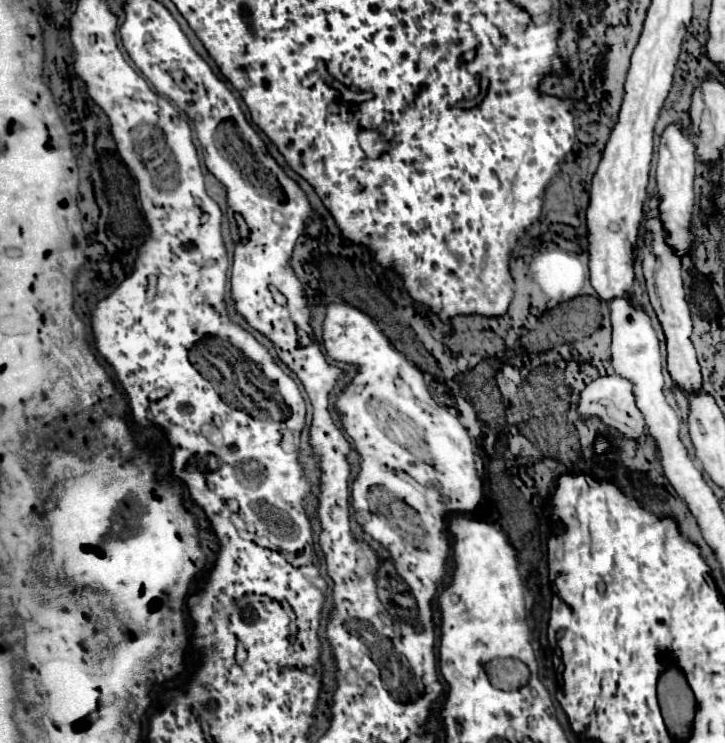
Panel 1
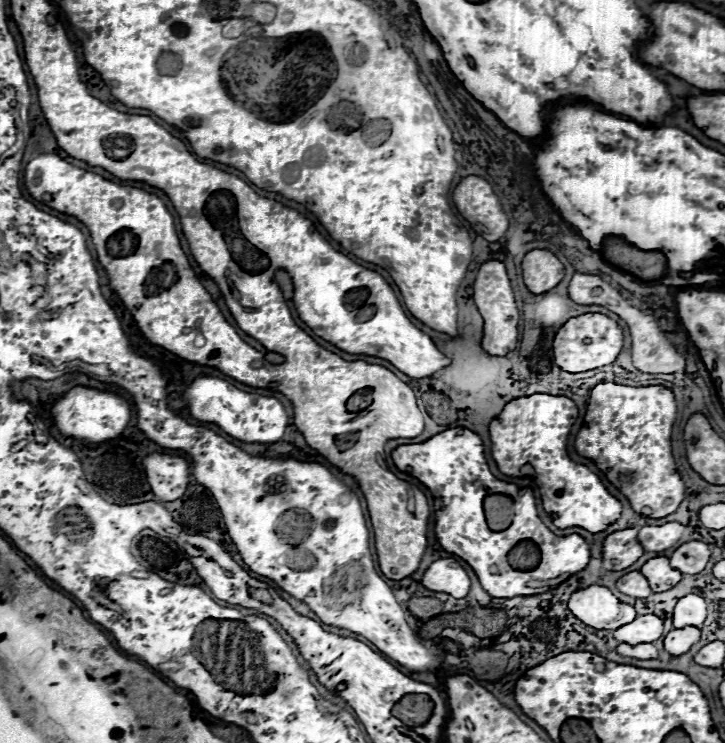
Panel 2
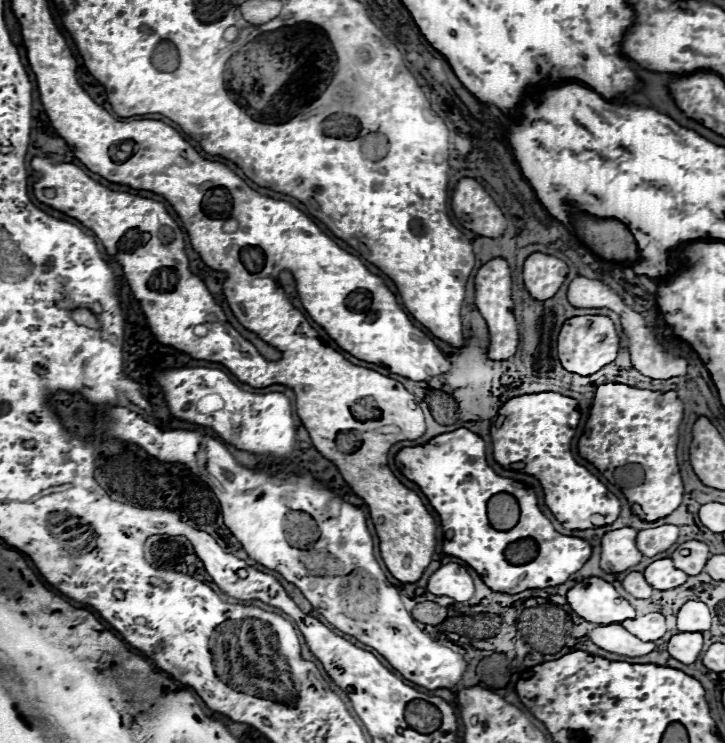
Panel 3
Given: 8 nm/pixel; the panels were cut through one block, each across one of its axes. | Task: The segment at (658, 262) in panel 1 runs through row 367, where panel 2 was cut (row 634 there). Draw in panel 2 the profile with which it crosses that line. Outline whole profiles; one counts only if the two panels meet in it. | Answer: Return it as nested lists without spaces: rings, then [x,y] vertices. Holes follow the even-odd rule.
[[[698,628],[672,630],[664,638],[664,650],[670,652],[672,656],[680,656],[680,654],[688,652],[692,648],[692,644],[698,642],[698,638],[700,638],[700,630]]]

